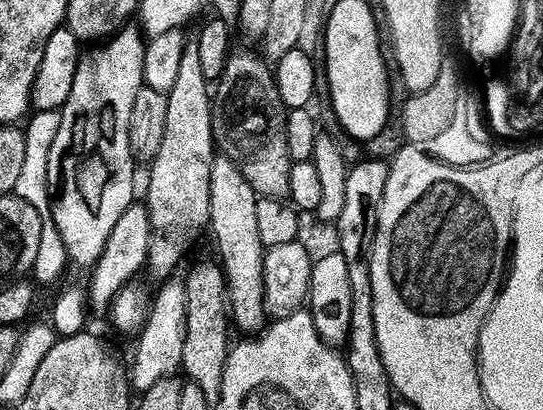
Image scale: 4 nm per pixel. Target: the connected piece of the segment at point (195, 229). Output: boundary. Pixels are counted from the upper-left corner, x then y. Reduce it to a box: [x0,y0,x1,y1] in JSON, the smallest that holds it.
[146,41,217,281]

